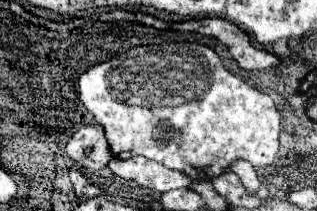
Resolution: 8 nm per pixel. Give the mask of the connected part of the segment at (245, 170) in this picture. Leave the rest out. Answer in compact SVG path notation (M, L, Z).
M234 162L230 168L232 168L234 174L240 176L246 192L248 192L248 194L254 194L256 188L260 186L260 180L258 180L258 176L256 176L254 166L252 166L250 162Z

